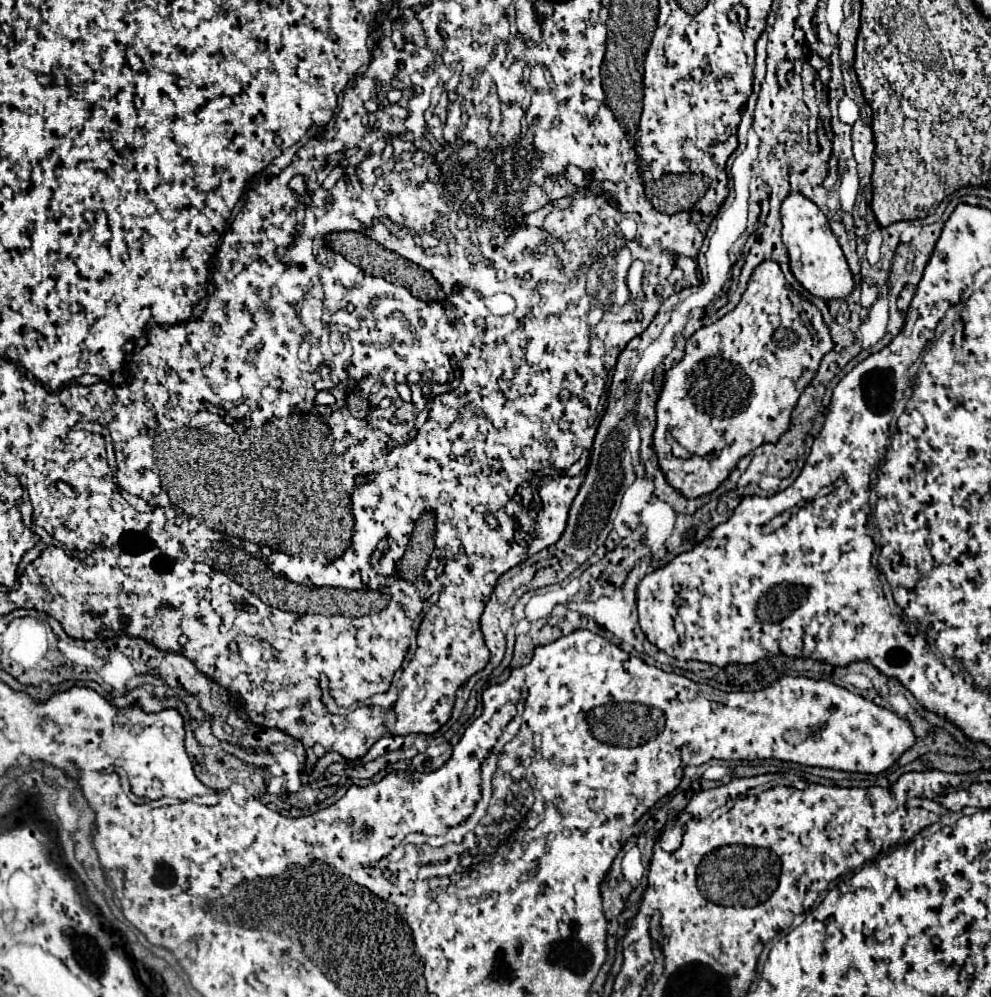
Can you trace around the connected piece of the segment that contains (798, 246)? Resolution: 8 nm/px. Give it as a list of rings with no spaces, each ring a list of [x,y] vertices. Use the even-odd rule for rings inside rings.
[[[794,192],[790,194],[780,208],[782,216],[782,240],[790,258],[790,270],[794,278],[818,298],[846,298],[850,290],[856,288],[854,274],[848,268],[848,262],[838,246],[836,236],[830,230],[830,224],[822,210],[810,202],[806,196]]]

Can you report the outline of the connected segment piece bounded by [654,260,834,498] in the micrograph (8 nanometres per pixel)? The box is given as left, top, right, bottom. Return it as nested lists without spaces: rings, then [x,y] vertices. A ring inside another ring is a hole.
[[[762,262],[750,276],[750,282],[748,282],[748,288],[746,292],[742,294],[742,300],[738,302],[738,306],[728,312],[726,316],[722,316],[718,322],[710,324],[710,326],[702,326],[700,330],[696,330],[688,342],[686,342],[686,354],[684,358],[666,372],[666,382],[664,382],[664,388],[660,392],[660,398],[658,398],[658,404],[656,404],[656,430],[654,430],[654,448],[656,448],[656,454],[658,454],[658,464],[664,472],[664,476],[668,478],[668,482],[680,490],[686,498],[698,498],[702,494],[710,494],[718,488],[720,482],[724,482],[728,478],[728,474],[736,468],[738,460],[744,458],[746,454],[750,454],[752,450],[756,450],[758,446],[766,444],[766,442],[778,442],[778,438],[786,432],[786,426],[790,424],[790,414],[798,402],[798,398],[802,396],[802,390],[806,386],[798,386],[798,382],[802,380],[804,374],[816,374],[818,372],[818,362],[822,362],[824,354],[828,354],[830,350],[834,348],[832,344],[832,338],[830,338],[830,332],[822,320],[822,314],[820,310],[810,304],[808,300],[804,300],[800,294],[796,294],[788,284],[786,284],[786,278],[780,270],[780,266],[776,262]]]

